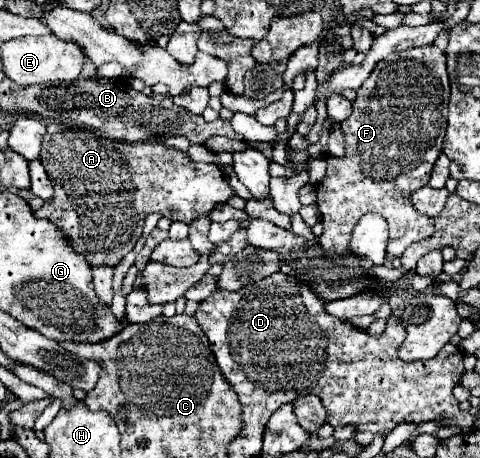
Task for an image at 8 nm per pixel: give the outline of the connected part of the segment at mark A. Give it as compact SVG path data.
M60 120L48 124L40 162L54 184L54 196L36 210L34 216L48 218L56 228L66 232L66 240L76 252L84 254L90 266L116 266L134 248L136 240L142 236L146 216L154 210L162 210L170 220L190 224L196 216L208 216L218 204L236 196L236 190L228 184L228 178L216 164L192 162L184 152L154 142L120 144L120 140L104 140L100 132L88 132L88 128L64 128Z

